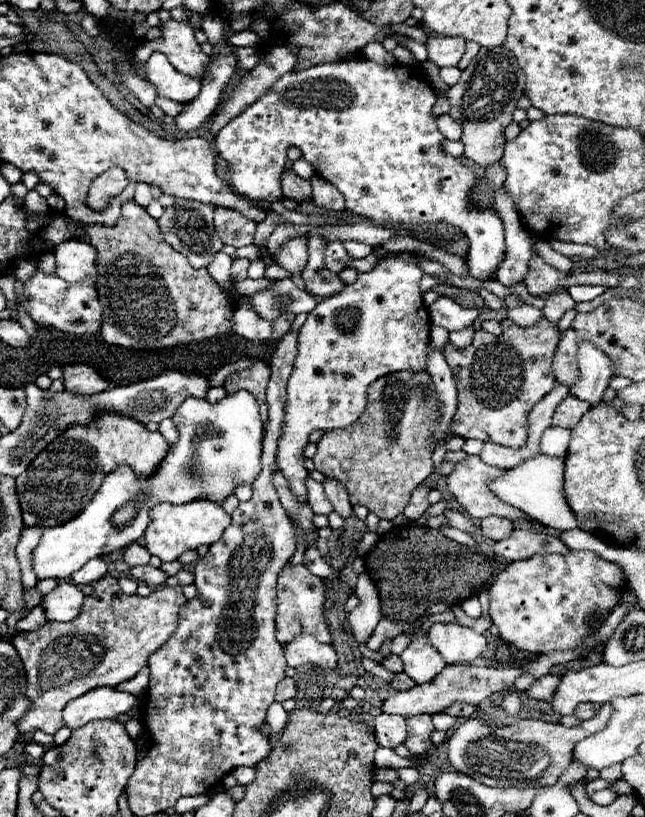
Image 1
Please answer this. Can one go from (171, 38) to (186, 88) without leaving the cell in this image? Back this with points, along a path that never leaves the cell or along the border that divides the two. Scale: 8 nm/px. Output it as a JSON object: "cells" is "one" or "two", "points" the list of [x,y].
{"cells":"two","points":[[144,71],[144,66],[148,62],[150,55],[159,51],[170,60],[174,69],[177,69],[184,75],[198,78],[201,82]]}

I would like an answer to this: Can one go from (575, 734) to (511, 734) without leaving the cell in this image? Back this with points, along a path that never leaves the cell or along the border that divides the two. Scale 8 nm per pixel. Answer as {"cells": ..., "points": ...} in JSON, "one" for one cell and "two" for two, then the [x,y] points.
{"cells":"one","points":[[543,737]]}

